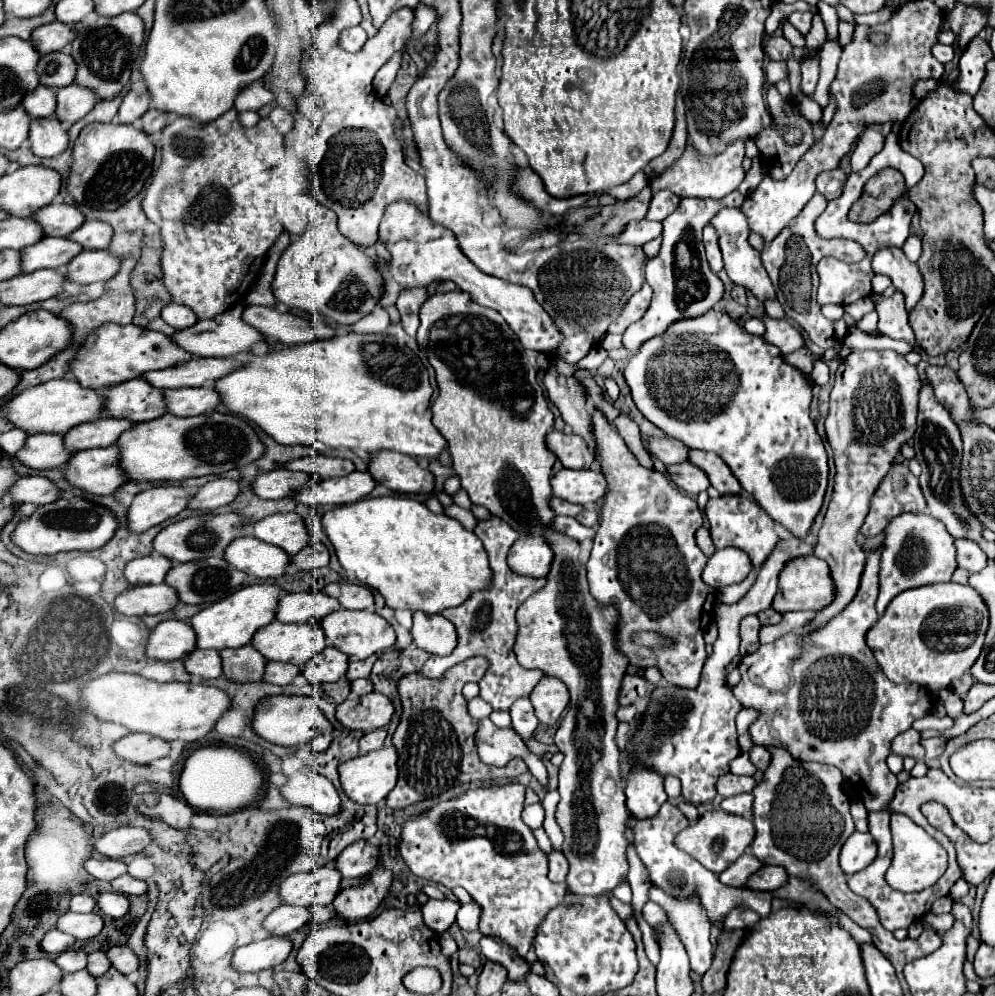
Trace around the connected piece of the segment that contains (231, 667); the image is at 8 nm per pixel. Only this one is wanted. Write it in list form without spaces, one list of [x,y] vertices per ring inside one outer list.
[[[244,645],[240,649],[224,649],[220,653],[224,675],[236,683],[260,681],[264,677],[266,659],[252,647]]]

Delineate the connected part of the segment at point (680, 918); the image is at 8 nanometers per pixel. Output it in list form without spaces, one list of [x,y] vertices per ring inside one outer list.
[[[650,887],[648,897],[650,901],[664,907],[668,923],[676,931],[678,939],[682,941],[690,957],[690,969],[698,975],[704,975],[712,963],[712,943],[710,943],[710,923],[700,903],[696,901],[680,903],[676,899],[668,899],[664,891],[660,891],[658,887]]]

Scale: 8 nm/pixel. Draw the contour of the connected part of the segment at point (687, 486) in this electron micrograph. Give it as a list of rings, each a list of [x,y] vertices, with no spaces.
[[[688,461],[668,465],[666,473],[674,485],[678,485],[680,489],[684,489],[686,493],[692,493],[692,495],[698,495],[700,491],[706,491],[710,487],[710,481],[704,475],[704,471],[700,471],[696,465],[692,465]]]

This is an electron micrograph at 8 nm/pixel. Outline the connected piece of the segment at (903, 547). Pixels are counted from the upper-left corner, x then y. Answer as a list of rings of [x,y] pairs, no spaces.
[[[904,513],[892,519],[892,523],[886,529],[884,545],[886,549],[880,561],[880,595],[876,601],[878,615],[882,615],[886,605],[904,589],[914,589],[932,583],[948,583],[954,569],[958,567],[954,537],[948,533],[942,521],[928,513]]]

